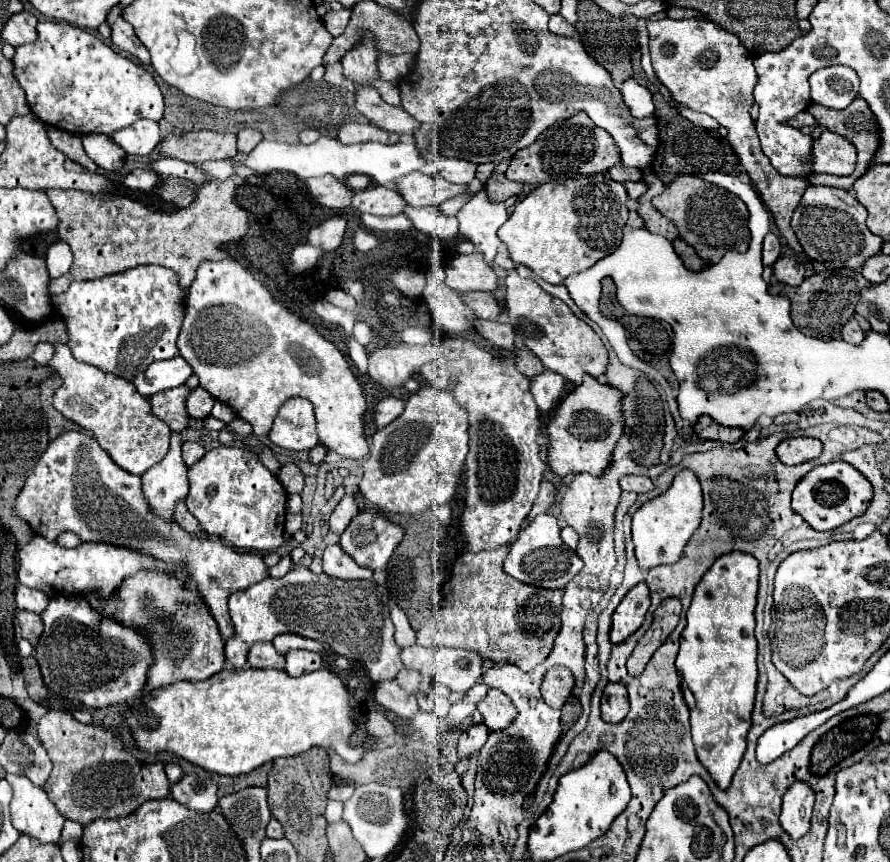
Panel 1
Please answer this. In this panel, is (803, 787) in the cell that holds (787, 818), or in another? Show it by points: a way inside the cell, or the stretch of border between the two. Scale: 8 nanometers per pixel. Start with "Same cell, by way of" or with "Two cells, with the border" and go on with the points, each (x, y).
Same cell, by way of (798, 802)

